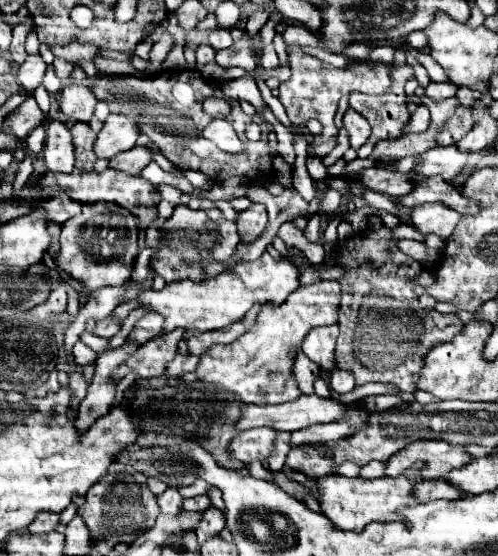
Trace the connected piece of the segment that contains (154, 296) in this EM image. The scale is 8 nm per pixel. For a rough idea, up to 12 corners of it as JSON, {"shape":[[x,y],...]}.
{"shape":[[265,252],[201,282],[143,290],[141,308],[183,338],[281,304],[299,268]]}

